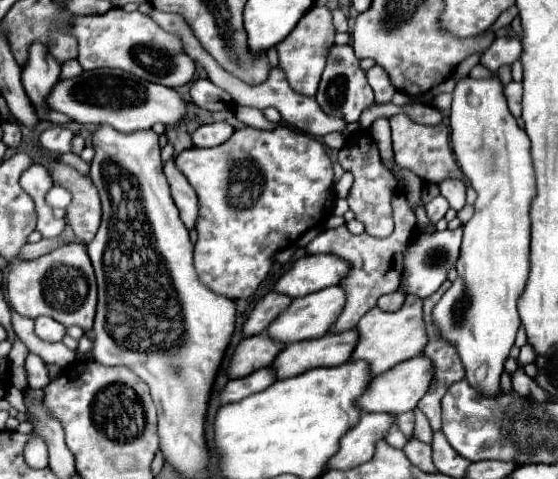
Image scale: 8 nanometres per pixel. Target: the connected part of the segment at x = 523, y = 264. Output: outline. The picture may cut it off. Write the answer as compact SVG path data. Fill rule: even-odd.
M497 75L491 77L491 79L471 79L471 77L465 77L461 81L457 81L455 85L455 91L453 91L453 105L451 105L451 143L453 143L453 153L455 153L455 159L457 159L457 165L459 169L465 173L465 177L471 181L471 187L477 191L477 201L475 201L475 215L469 223L465 223L465 229L463 229L463 245L461 245L461 257L457 261L457 273L459 277L453 281L451 289L441 297L441 301L435 305L433 309L433 319L435 323L439 325L439 331L441 335L451 341L457 351L459 351L459 357L465 365L465 379L469 381L469 385L475 385L475 389L485 395L485 397L495 397L501 387L499 387L499 379L501 379L501 373L505 369L505 359L509 357L509 351L515 343L515 335L517 335L517 329L521 325L519 321L519 313L517 313L517 301L527 285L527 277L529 277L529 241L531 241L531 217L529 217L529 207L531 207L531 199L533 199L533 193L535 193L535 173L533 173L533 165L531 165L531 143L529 143L529 137L523 129L519 129L515 117L511 117L509 109L507 109L507 101L503 101L503 85L499 83Z

